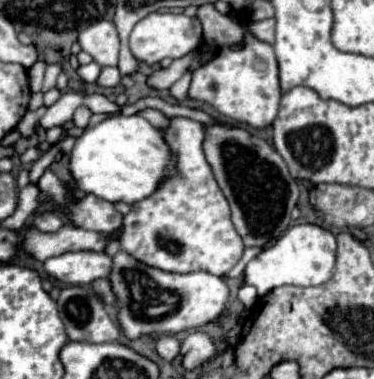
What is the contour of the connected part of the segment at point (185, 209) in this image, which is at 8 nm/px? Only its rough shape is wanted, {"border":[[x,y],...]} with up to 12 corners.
{"border":[[170,118],[176,174],[122,218],[120,246],[166,272],[242,258],[202,124]]}

